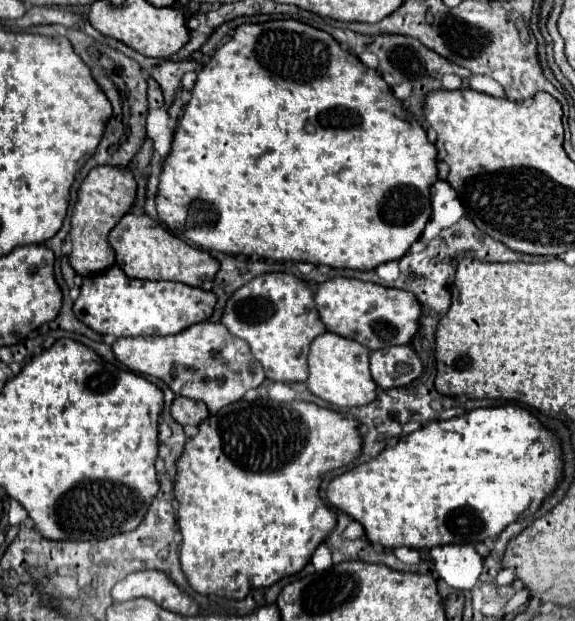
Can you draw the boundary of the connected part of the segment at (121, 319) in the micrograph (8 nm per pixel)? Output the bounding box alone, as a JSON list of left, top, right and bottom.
[74,264,216,336]

